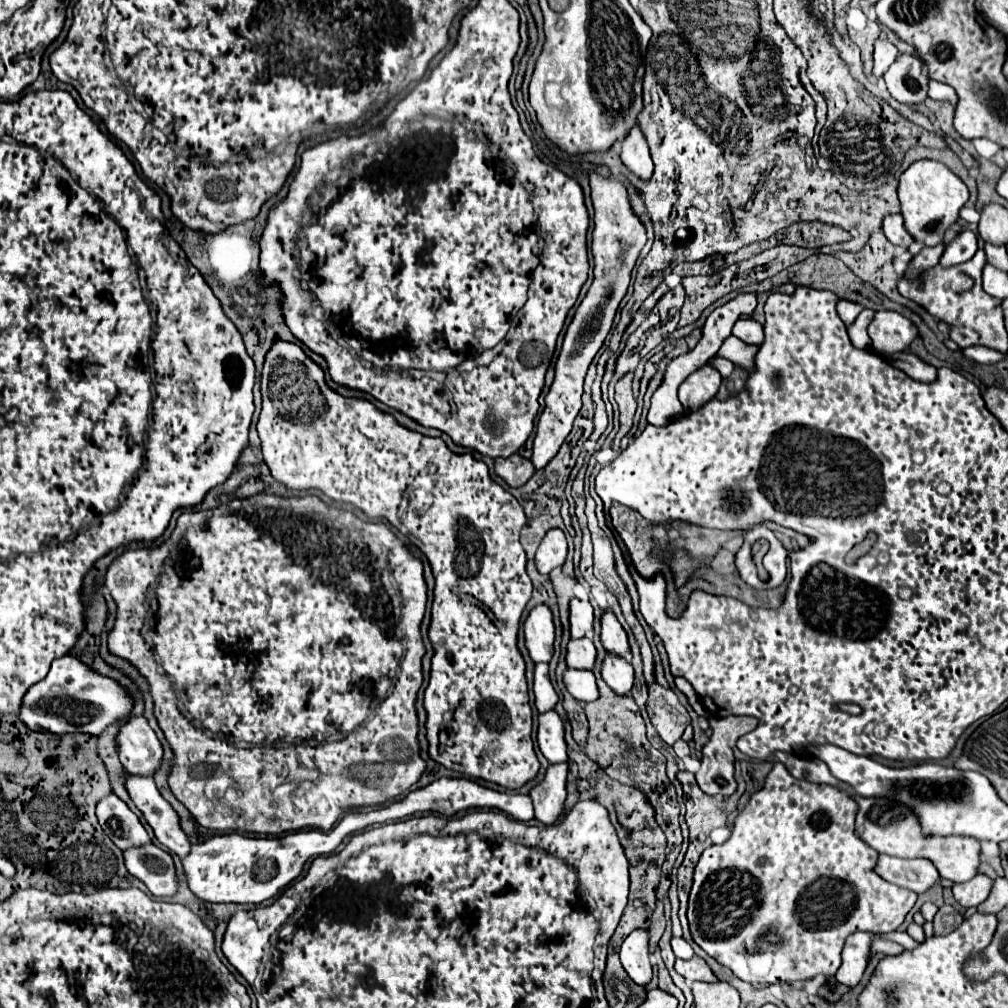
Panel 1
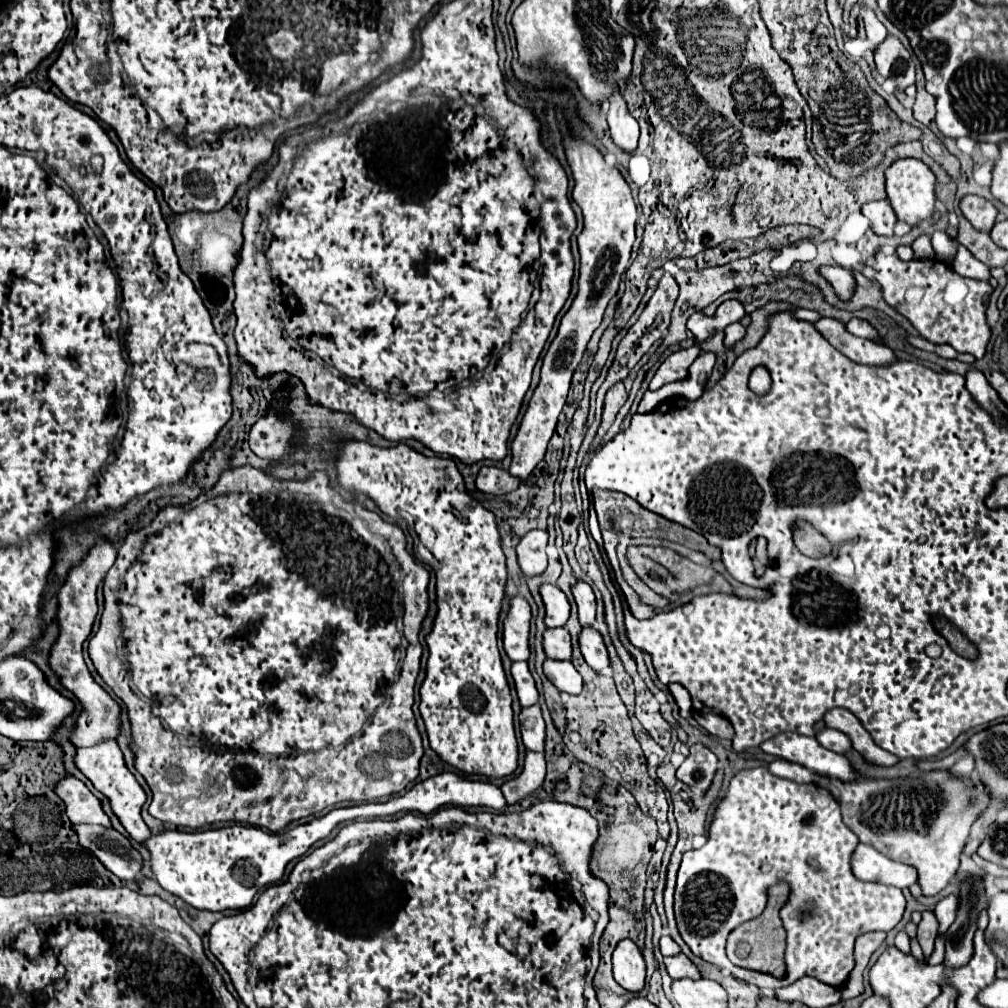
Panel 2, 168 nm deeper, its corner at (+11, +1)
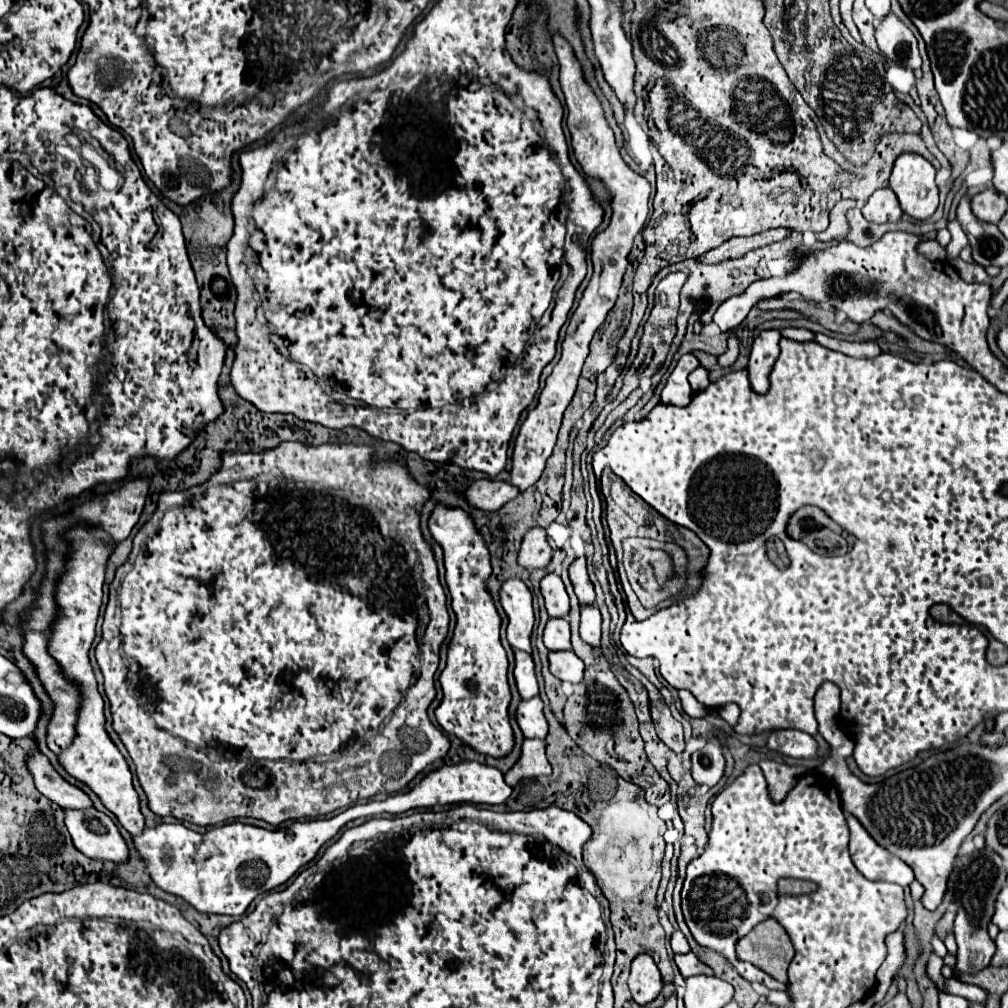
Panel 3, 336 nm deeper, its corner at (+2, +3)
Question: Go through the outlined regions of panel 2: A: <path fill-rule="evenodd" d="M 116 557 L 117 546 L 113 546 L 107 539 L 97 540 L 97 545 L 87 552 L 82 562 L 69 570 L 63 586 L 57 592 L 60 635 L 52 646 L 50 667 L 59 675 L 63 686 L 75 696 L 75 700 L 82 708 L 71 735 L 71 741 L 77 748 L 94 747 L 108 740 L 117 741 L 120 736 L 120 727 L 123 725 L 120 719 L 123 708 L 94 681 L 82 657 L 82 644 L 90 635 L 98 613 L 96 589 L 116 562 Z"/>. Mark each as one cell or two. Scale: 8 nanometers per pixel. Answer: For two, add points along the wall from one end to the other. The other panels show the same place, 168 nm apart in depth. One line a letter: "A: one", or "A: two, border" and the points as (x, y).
A: one

